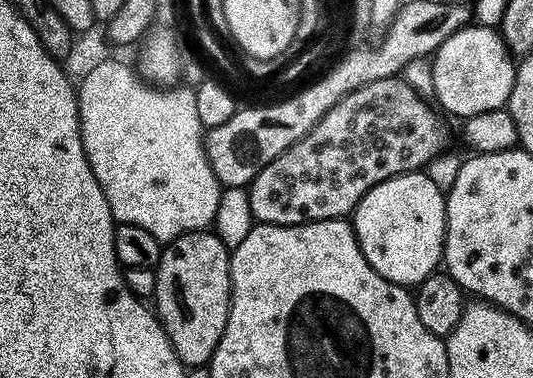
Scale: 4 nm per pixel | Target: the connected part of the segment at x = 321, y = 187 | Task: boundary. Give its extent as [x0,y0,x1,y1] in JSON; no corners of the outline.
[247,77,446,225]

